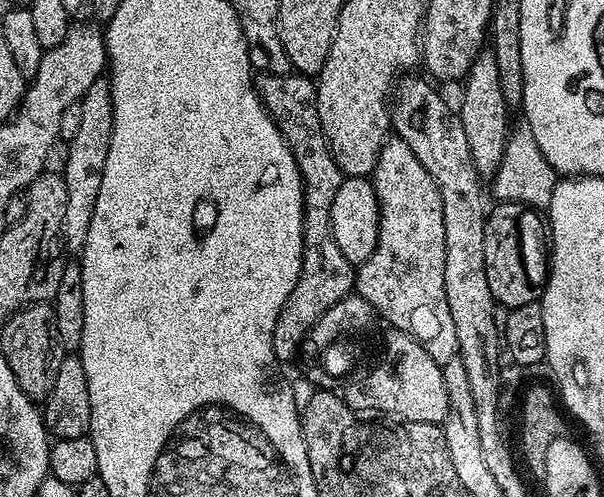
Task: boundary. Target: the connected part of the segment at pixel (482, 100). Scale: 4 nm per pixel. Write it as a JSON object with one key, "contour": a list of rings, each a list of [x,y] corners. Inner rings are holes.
{"contour":[[[489,49],[480,51],[473,61],[470,70],[462,80],[463,96],[457,102],[457,114],[465,129],[465,137],[469,141],[469,153],[473,153],[473,165],[477,165],[477,173],[483,181],[494,180],[499,172],[503,154],[507,148],[507,114],[504,94],[501,93],[500,74],[497,69],[497,59]]]}

